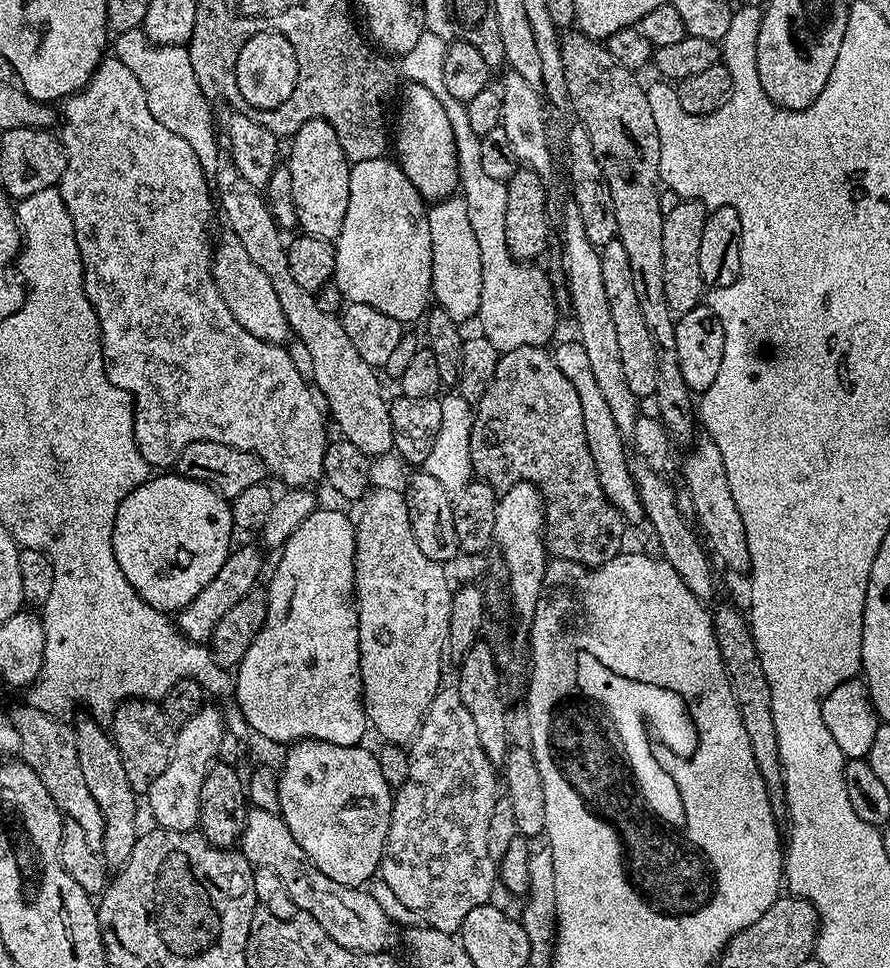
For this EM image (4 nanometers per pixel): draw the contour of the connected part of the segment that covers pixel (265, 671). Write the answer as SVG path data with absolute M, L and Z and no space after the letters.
M317 507L316 511L308 515L290 534L290 538L279 549L280 561L272 572L272 581L268 584L266 591L266 607L264 609L264 625L256 631L254 642L250 650L240 659L236 670L240 676L240 702L244 706L244 712L248 713L249 720L261 732L268 733L268 736L292 737L301 735L311 740L330 742L338 746L357 747L364 736L364 731L369 731L368 717L364 715L364 701L360 691L360 647L358 646L358 618L356 617L356 605L354 603L354 577L352 575L352 559L356 556L356 529L351 519L347 520L340 512L332 508Z

